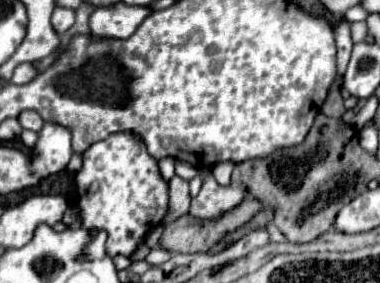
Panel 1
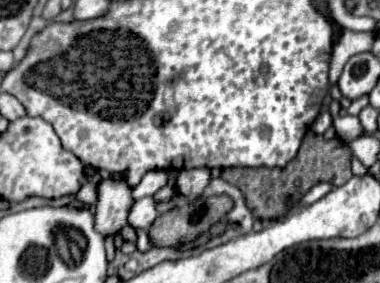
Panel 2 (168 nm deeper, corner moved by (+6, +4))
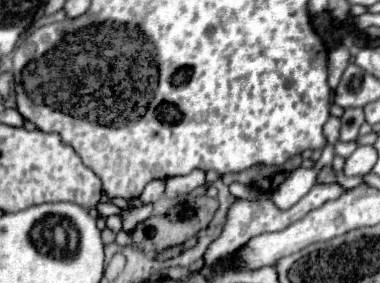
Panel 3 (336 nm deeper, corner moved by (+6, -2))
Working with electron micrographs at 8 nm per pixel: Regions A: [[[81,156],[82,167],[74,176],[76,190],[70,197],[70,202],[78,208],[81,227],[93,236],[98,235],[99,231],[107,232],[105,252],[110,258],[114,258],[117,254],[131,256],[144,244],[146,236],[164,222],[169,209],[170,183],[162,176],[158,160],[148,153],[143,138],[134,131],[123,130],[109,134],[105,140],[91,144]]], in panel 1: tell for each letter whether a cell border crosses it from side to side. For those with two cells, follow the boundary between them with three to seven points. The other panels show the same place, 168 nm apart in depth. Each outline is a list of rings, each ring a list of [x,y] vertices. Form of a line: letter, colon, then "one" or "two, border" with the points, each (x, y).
A: one

